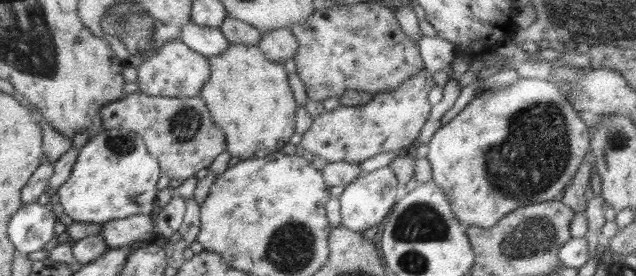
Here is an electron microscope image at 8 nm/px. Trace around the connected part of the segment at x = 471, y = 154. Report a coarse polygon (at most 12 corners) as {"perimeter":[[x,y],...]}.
{"perimeter":[[548,78],[481,93],[428,143],[454,218],[561,200],[589,126]]}

